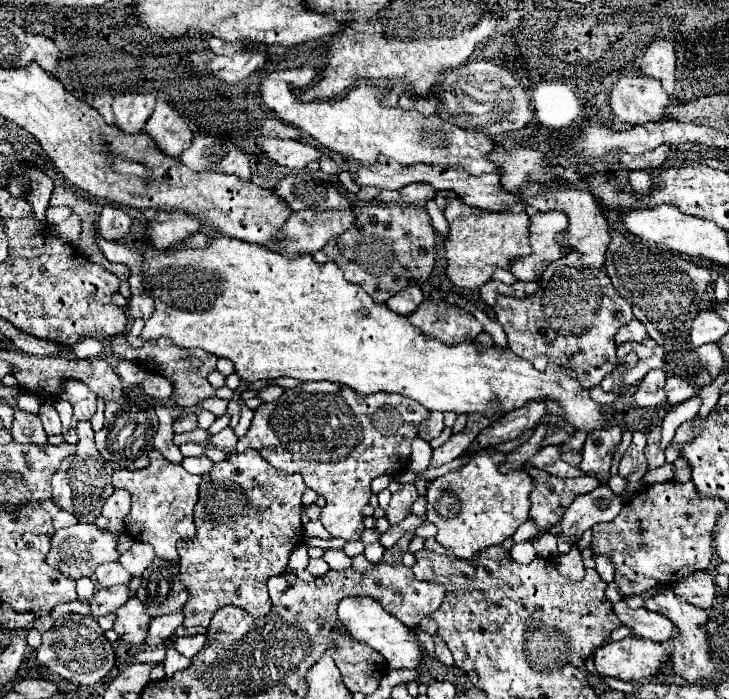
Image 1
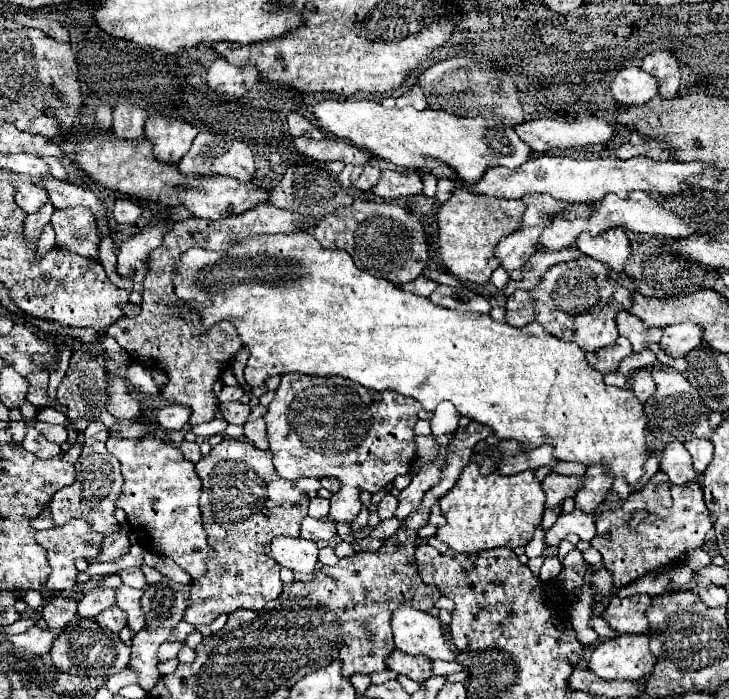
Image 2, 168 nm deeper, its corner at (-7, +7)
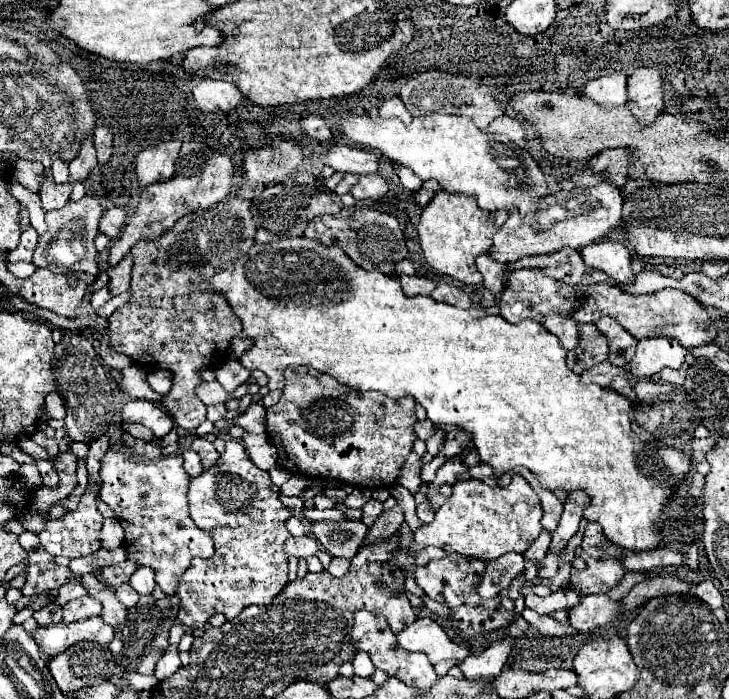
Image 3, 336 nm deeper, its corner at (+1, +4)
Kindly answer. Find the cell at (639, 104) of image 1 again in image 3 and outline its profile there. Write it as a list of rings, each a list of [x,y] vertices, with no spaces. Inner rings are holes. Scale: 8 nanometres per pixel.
[[[613,74],[605,78],[591,80],[583,88],[583,96],[607,104],[607,106],[621,106],[627,102],[627,76],[625,74]]]

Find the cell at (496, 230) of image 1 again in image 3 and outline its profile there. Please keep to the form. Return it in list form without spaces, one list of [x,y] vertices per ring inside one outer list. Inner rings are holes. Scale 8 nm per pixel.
[[[441,190],[439,194],[435,194],[433,202],[423,210],[417,226],[423,256],[437,272],[443,272],[463,284],[481,284],[483,278],[475,268],[475,258],[491,248],[493,234],[505,224],[507,218],[509,218],[507,210],[485,212],[477,206],[473,198]]]

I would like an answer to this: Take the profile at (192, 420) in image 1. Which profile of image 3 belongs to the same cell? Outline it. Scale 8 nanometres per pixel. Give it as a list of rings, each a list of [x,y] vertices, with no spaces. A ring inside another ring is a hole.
[[[129,400],[123,408],[123,420],[139,422],[139,424],[151,428],[151,432],[157,438],[167,436],[173,428],[173,418],[161,406],[147,402],[147,400]]]

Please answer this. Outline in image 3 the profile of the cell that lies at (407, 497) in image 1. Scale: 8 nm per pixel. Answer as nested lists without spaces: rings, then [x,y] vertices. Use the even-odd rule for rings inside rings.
[[[371,498],[371,500],[363,506],[363,520],[361,520],[361,522],[365,522],[367,526],[371,526],[381,512],[383,512],[383,502]]]

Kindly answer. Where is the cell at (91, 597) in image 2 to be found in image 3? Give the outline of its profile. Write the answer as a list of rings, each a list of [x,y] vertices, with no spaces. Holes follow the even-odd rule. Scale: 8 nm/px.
[[[81,596],[63,606],[63,622],[79,622],[89,616],[101,614],[101,610],[103,610],[103,606],[99,606],[99,602],[95,602],[95,598]]]

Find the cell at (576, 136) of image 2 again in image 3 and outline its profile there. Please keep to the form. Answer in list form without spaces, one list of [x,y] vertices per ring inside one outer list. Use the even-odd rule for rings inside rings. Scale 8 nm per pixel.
[[[499,116],[487,130],[491,130],[491,132],[499,132],[499,134],[507,134],[509,140],[515,142],[517,146],[521,146],[521,148],[527,144],[527,138],[525,138],[527,132],[525,132],[523,124],[521,124],[519,120],[515,120],[515,118]]]

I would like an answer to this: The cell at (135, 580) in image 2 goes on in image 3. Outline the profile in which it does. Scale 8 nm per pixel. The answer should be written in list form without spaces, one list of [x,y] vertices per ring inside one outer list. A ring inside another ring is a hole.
[[[125,582],[125,584],[121,584],[121,586],[115,586],[113,590],[115,590],[117,598],[119,598],[127,608],[131,608],[131,606],[135,606],[135,604],[139,602],[139,594],[135,594],[135,590],[131,590],[131,584],[129,584],[129,582]]]

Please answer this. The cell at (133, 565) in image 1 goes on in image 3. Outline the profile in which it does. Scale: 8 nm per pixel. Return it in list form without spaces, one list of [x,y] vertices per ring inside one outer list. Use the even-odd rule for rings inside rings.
[[[139,566],[129,582],[139,594],[151,594],[155,588],[155,572],[147,566]]]

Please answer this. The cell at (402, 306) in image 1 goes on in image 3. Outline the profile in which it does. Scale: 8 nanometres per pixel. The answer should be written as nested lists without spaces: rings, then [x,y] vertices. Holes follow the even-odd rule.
[[[399,276],[399,282],[407,296],[429,296],[435,290],[435,282],[423,276]]]

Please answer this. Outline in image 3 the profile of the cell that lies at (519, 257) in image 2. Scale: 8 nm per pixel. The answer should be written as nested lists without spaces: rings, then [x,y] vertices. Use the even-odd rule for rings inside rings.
[[[483,254],[477,258],[477,270],[483,274],[483,286],[491,290],[493,294],[499,294],[503,290],[503,278],[505,278],[505,264],[495,262],[491,254]]]

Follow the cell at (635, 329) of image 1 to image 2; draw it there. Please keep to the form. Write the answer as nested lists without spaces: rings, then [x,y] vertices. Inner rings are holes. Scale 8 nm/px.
[[[619,311],[617,317],[617,329],[619,329],[619,335],[627,337],[633,345],[633,351],[645,351],[651,343],[657,343],[659,341],[659,335],[661,335],[661,329],[657,327],[647,327],[639,317],[627,313],[627,311]]]

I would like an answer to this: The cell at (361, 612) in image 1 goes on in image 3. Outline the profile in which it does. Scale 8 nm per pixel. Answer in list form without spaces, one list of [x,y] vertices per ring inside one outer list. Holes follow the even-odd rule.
[[[417,618],[411,626],[397,632],[397,642],[407,652],[423,652],[437,664],[441,660],[463,660],[469,656],[467,644],[455,644],[431,618]]]

